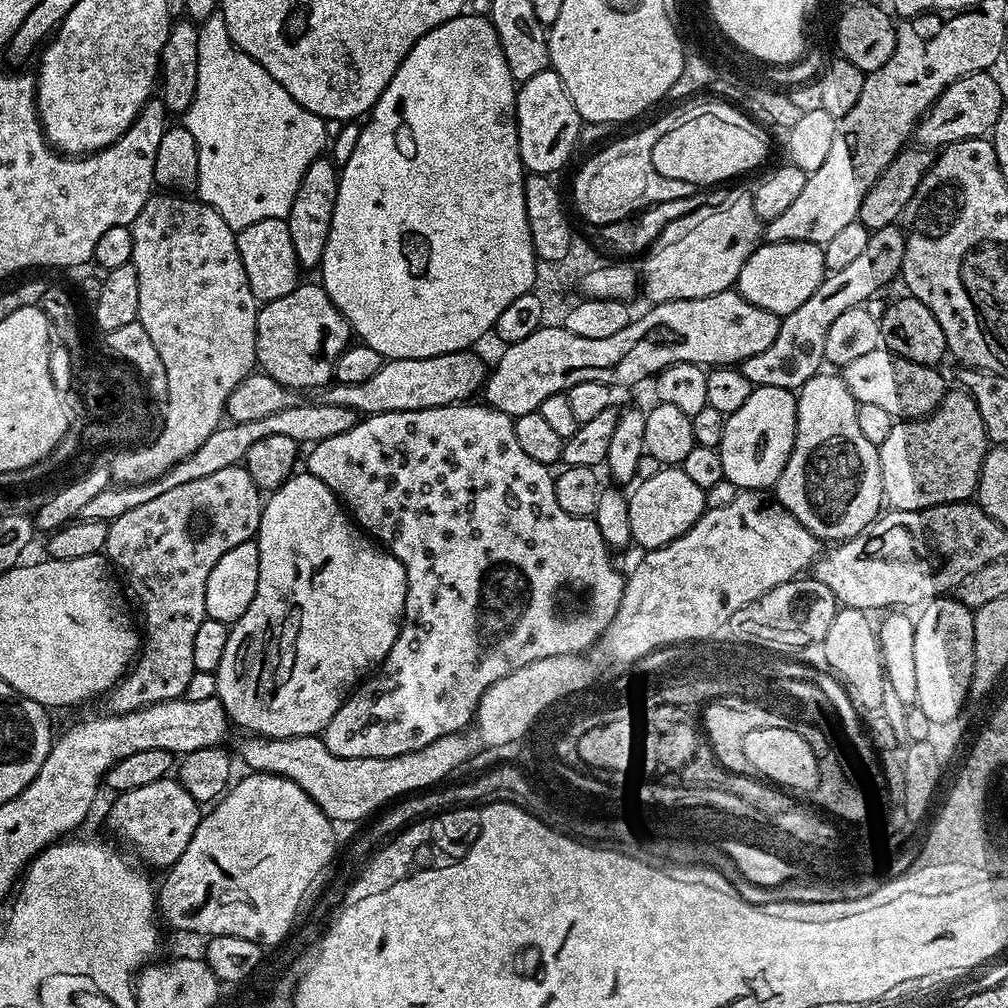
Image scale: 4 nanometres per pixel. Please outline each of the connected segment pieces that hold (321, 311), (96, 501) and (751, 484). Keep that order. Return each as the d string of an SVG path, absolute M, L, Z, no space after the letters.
M301 282L296 289L282 298L267 301L256 314L256 362L259 371L265 372L274 382L293 390L300 388L323 389L333 383L336 363L345 348L349 347L354 333L346 318L334 306L319 283Z
M297 402L289 408L278 410L278 414L266 414L266 418L254 418L254 422L224 422L220 427L214 430L214 434L210 434L210 438L206 438L206 442L202 442L202 446L198 446L198 450L194 450L194 454L190 454L183 459L182 462L176 463L166 474L159 476L154 482L142 484L112 484L104 488L103 492L96 494L94 498L90 498L89 502L83 506L79 517L84 520L103 520L111 522L126 514L127 510L132 510L137 506L142 506L145 502L150 502L153 498L158 498L167 490L172 490L177 486L185 485L186 482L194 482L194 478L206 478L206 474L214 474L218 470L226 470L227 468L235 468L241 463L246 454L246 450L250 450L250 446L254 446L254 442L259 442L261 438L270 438L273 434L286 434L286 438L294 438L294 442L301 446L311 446L322 442L326 438L334 438L337 434L346 434L346 430L350 430L358 422L358 413L350 408L350 406L334 406L317 402L317 404L303 404Z
M782 386L753 387L750 398L738 410L726 417L724 433L720 443L720 457L724 479L736 484L740 490L768 490L775 485L776 479L782 474L786 462L790 458L790 450L794 446L796 433L796 398L797 393Z

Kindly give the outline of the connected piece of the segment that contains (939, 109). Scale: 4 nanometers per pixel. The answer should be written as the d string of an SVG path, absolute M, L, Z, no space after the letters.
M975 72L958 78L958 82L951 84L925 112L923 120L917 123L914 129L915 139L920 139L919 143L925 149L940 150L954 142L987 137L995 129L1004 103L1006 96L989 72Z

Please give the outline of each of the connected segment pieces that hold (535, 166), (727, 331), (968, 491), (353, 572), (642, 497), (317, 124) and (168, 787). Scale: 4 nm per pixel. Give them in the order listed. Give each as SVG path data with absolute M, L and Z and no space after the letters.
M551 67L526 78L516 89L518 146L525 169L532 174L553 174L572 156L582 121L560 75Z
M735 290L710 294L706 298L652 304L649 309L645 316L637 315L632 323L618 330L618 334L613 334L611 338L581 338L578 334L570 334L570 330L563 326L542 326L534 330L530 338L522 338L522 342L507 345L496 368L494 364L484 382L483 403L515 418L522 414L539 412L546 398L559 392L567 394L571 388L578 386L578 382L602 382L609 386L636 384L648 375L649 379L666 366L674 366L678 362L701 366L738 366L746 358L754 358L754 354L762 354L762 350L772 345L774 338L778 338L778 326L781 322L781 317L775 316L770 310L762 310L762 306L754 306Z
M963 390L945 391L940 404L933 412L914 420L901 419L893 423L886 442L878 447L882 466L882 490L887 507L892 510L926 510L930 506L958 504L973 499L976 484L980 480L980 467L988 453L990 441L986 426L982 426L982 414L974 406L974 398Z
M293 474L280 488L271 493L272 496L263 501L264 509L260 515L260 530L254 539L258 546L258 590L254 594L254 602L231 625L226 642L226 650L222 654L222 662L217 666L216 696L227 712L228 719L240 728L249 728L249 733L266 736L270 739L292 739L295 736L315 736L323 733L324 727L334 718L334 714L344 705L350 693L386 658L390 646L400 633L400 622L404 619L404 603L406 602L406 570L398 558L385 550L375 539L369 538L354 523L340 499L318 478L307 474Z
M680 466L661 467L654 478L639 481L632 490L628 496L630 534L632 544L640 550L661 548L674 542L674 538L686 534L706 510L705 489L698 487Z
M214 14L198 28L198 90L194 102L186 113L186 126L194 134L198 150L199 199L208 204L233 230L254 226L262 218L287 217L290 206L298 194L302 174L310 162L321 159L320 152L329 147L329 125L320 116L310 114L254 58L250 58L228 36L224 17Z
M165 778L158 782L150 782L150 786L138 786L138 790L121 792L115 797L112 809L108 812L108 824L149 864L152 868L167 870L182 858L182 850L190 846L190 838L194 838L194 830L198 830L202 815L202 806L194 798L190 798L187 790L180 785L179 779Z

